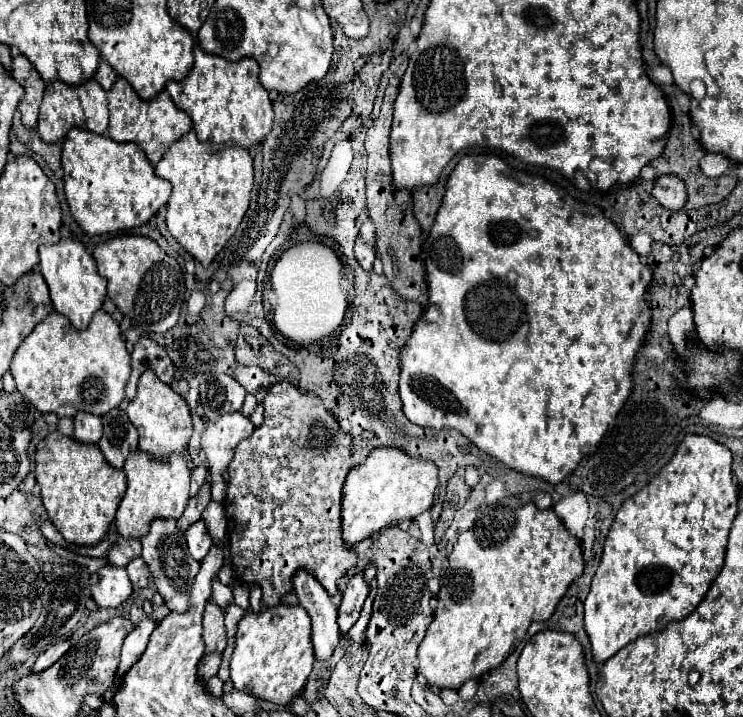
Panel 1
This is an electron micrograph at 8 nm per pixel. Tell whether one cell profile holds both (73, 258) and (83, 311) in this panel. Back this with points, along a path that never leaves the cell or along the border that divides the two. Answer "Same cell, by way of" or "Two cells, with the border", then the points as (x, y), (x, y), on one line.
Same cell, by way of (74, 305)

